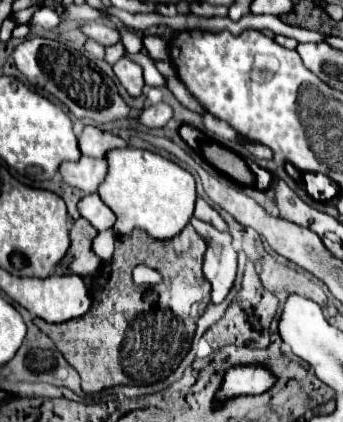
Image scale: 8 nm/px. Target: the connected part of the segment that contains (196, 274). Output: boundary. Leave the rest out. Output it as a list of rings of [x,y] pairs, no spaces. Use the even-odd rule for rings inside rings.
[[[187,225],[179,235],[167,241],[159,241],[143,233],[141,229],[133,229],[129,235],[119,235],[115,241],[115,257],[107,265],[111,269],[111,279],[105,285],[103,293],[93,307],[79,319],[71,319],[59,325],[47,323],[35,317],[35,325],[55,341],[55,347],[63,353],[71,367],[81,375],[81,389],[85,393],[99,393],[103,389],[115,385],[151,385],[167,379],[179,363],[189,353],[197,319],[203,315],[207,305],[211,303],[211,285],[203,277],[203,255],[207,251],[207,241]],[[145,263],[157,269],[163,275],[163,283],[157,287],[135,287],[131,283],[131,271],[135,265]]]

